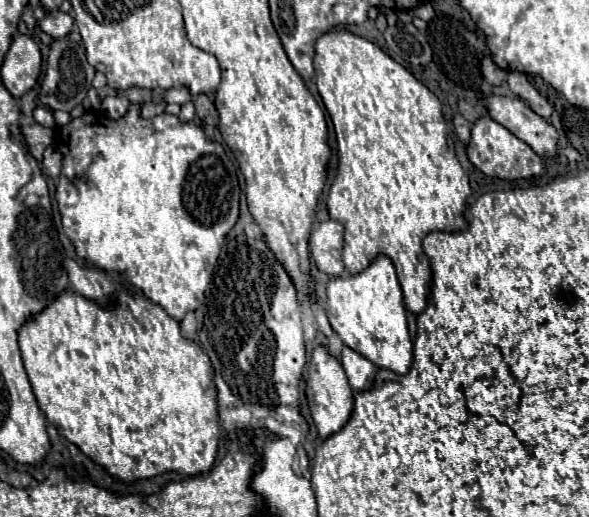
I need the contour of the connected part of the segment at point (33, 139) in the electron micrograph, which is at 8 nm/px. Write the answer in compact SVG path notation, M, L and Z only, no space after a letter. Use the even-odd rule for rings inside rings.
M32 123L32 125L26 125L26 127L20 127L20 131L24 135L24 141L26 141L32 157L36 161L42 161L44 149L52 143L52 129L42 127L38 123Z

